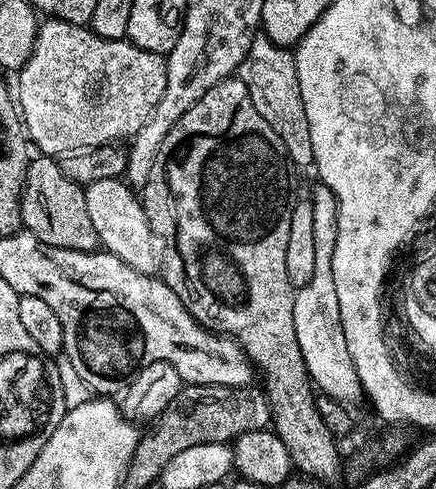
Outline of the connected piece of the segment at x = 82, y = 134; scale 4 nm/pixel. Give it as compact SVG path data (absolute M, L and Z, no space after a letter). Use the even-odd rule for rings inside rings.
M47 18L40 23L39 33L35 39L33 50L25 62L25 66L18 69L19 92L17 88L17 107L23 118L23 126L27 129L27 135L30 143L39 147L38 151L44 156L62 157L64 154L70 154L80 150L98 150L114 145L116 142L130 141L135 136L145 122L153 114L157 102L161 102L161 94L165 94L165 82L167 81L167 61L164 57L158 56L156 52L141 50L138 46L124 38L121 40L110 40L101 38L96 32L92 32L90 27L82 24L70 24L64 20Z

